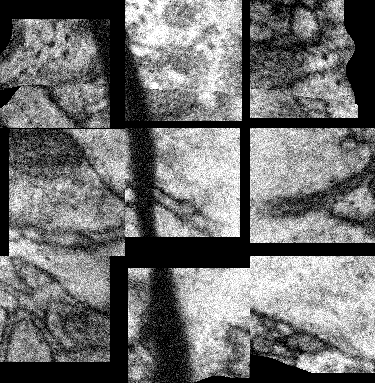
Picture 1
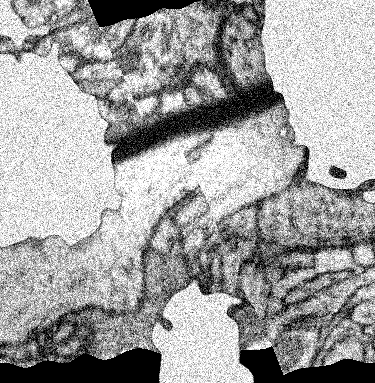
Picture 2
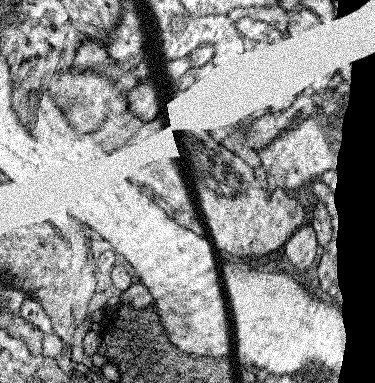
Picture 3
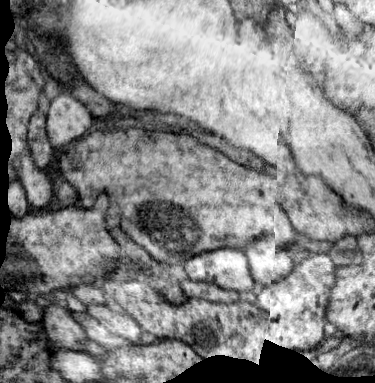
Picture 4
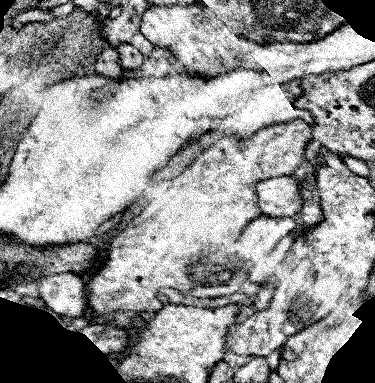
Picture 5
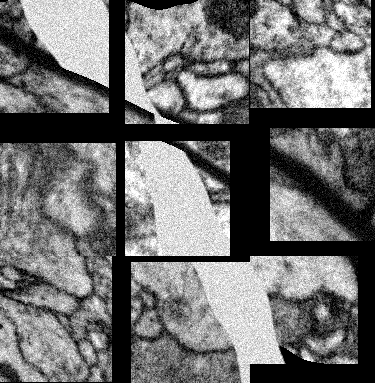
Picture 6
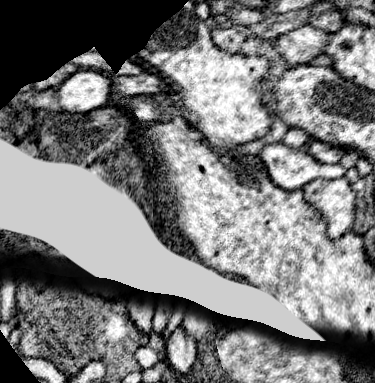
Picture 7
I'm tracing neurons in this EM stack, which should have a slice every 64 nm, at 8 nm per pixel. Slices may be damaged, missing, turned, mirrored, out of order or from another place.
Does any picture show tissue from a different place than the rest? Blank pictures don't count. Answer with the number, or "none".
none

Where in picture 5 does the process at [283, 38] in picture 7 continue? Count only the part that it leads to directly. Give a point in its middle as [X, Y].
[255, 371]

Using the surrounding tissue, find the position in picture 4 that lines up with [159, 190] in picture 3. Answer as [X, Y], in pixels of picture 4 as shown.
[254, 173]

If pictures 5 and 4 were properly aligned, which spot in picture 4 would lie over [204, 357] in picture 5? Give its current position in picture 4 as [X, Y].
[86, 275]

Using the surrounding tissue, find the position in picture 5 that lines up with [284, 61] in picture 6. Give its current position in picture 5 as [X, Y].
[237, 320]

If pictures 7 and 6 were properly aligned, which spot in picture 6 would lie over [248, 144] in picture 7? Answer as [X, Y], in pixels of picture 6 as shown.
[262, 83]

